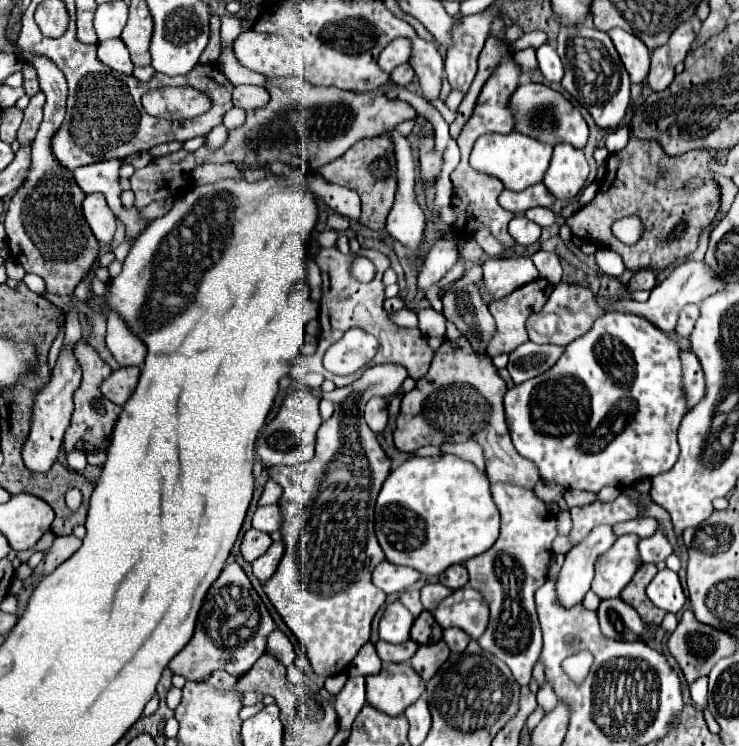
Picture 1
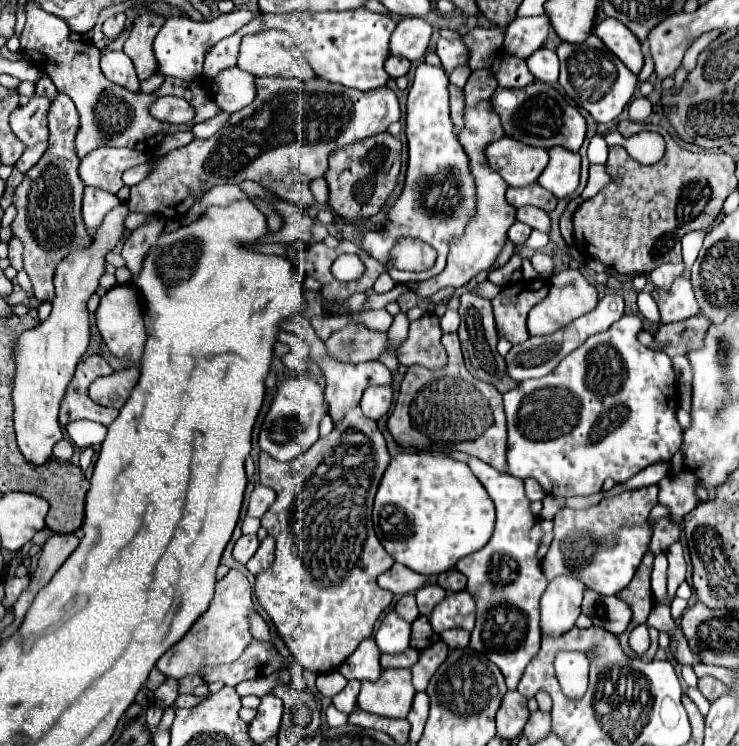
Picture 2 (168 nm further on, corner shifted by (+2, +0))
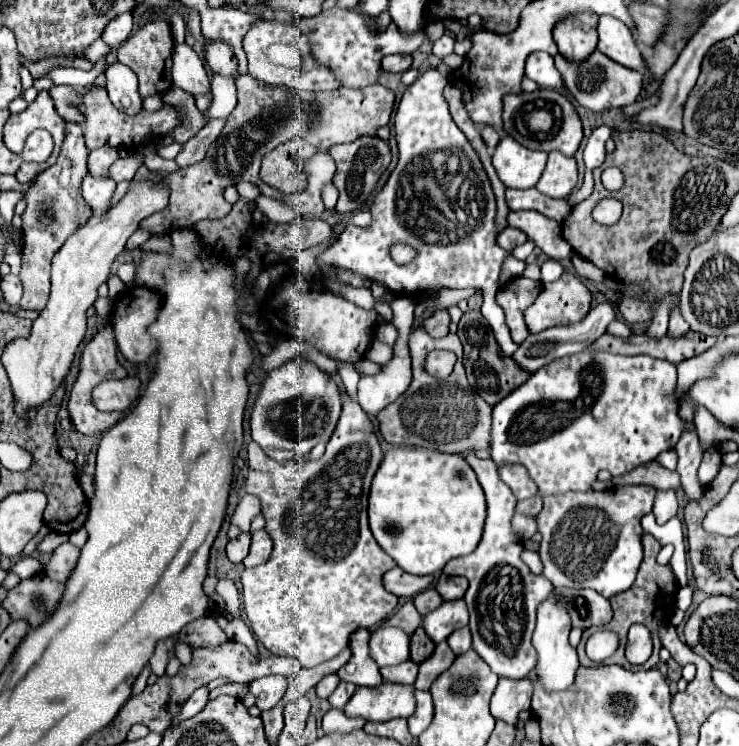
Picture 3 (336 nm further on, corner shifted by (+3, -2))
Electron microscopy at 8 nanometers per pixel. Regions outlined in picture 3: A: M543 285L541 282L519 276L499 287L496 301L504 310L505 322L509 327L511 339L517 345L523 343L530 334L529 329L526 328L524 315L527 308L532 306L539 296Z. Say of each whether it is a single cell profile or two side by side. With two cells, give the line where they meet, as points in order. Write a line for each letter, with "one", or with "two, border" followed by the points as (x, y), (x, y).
A: one

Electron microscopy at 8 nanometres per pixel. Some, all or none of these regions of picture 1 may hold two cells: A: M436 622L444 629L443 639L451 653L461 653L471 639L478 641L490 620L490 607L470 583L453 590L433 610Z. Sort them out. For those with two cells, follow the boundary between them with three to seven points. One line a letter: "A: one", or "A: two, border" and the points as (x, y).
A: two, border (444, 629), (451, 626), (459, 627), (471, 638)

